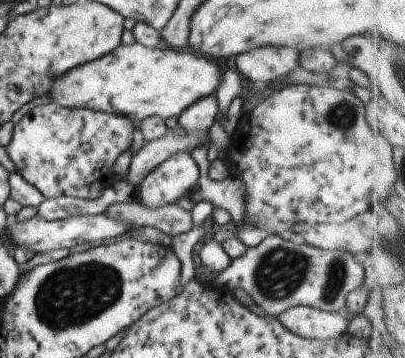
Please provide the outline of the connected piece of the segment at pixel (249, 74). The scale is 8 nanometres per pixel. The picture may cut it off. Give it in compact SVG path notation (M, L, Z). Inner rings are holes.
M264 46L240 54L235 61L242 77L256 85L263 85L300 68L300 54L298 50L284 46Z

